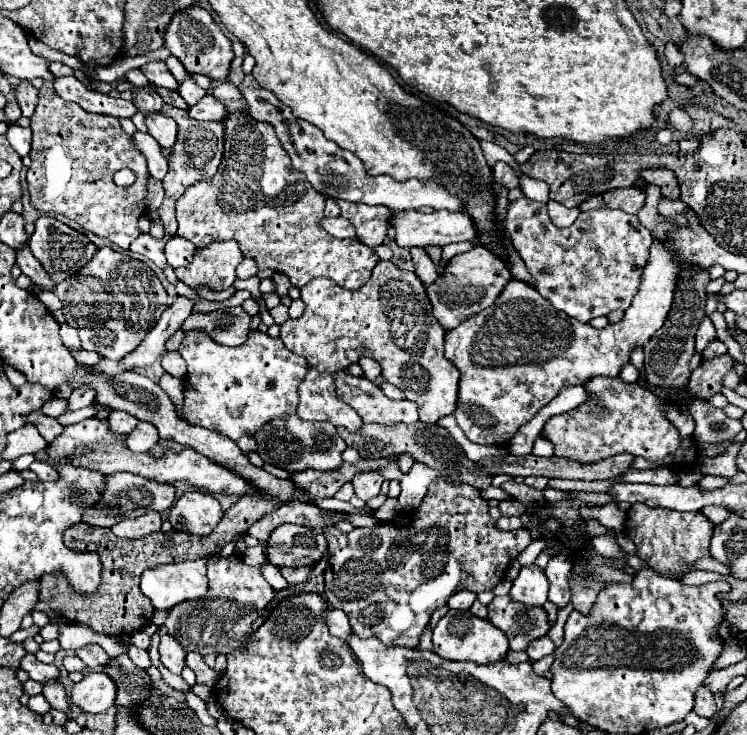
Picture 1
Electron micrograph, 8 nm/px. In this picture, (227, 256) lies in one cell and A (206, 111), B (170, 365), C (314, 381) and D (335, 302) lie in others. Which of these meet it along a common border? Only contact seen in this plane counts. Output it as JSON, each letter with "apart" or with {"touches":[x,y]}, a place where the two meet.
{"A":"apart","B":"apart","C":"apart","D":"apart"}

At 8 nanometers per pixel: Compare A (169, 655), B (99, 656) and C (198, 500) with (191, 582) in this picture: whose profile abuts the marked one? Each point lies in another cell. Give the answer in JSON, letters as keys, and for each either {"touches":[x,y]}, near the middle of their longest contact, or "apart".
{"A":"apart","B":"apart","C":"apart"}

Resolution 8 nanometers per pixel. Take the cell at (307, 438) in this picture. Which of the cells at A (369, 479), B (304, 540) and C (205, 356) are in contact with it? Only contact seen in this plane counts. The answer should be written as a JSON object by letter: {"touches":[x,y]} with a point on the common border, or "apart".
{"A":"apart","B":"apart","C":{"touches":[265,424]}}

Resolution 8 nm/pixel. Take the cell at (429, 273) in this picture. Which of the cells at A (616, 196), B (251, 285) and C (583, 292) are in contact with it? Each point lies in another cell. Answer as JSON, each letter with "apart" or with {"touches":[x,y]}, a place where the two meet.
{"A":"apart","B":"apart","C":"apart"}

